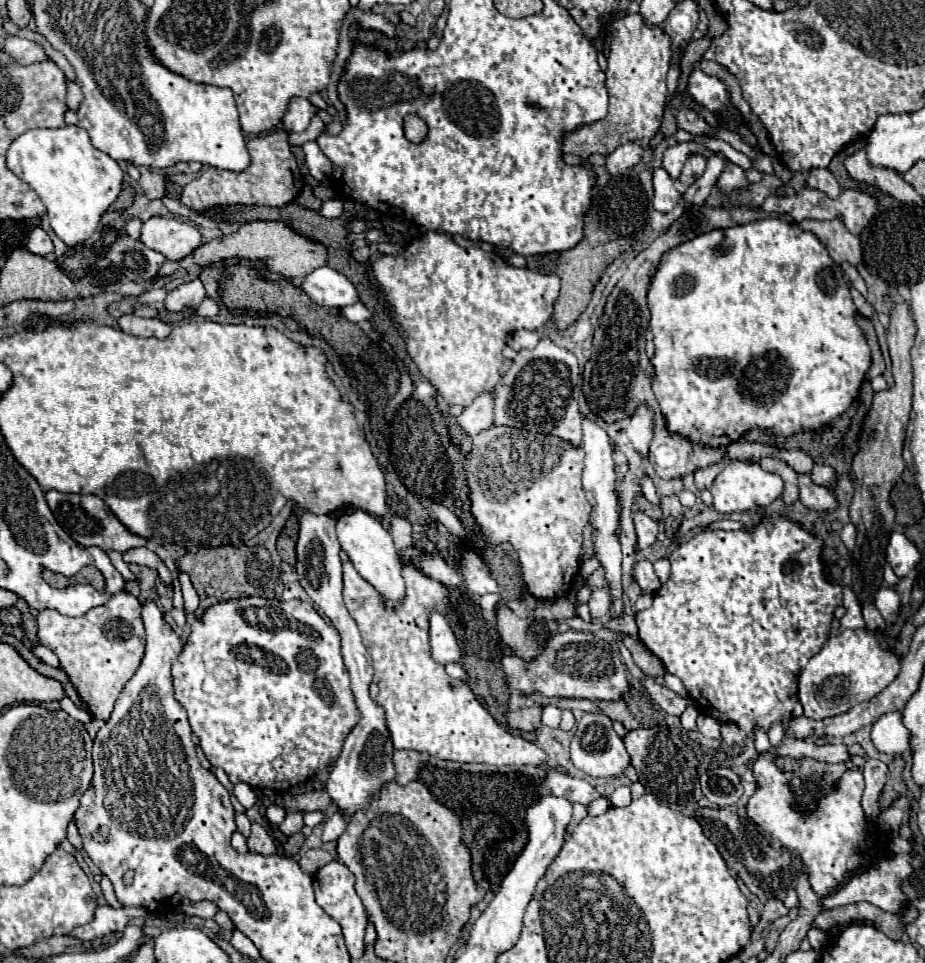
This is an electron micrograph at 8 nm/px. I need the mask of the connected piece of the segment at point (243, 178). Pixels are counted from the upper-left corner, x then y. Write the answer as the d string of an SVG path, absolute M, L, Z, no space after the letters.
M274 130L248 140L250 166L242 172L230 172L220 168L208 168L198 176L198 180L184 186L180 202L192 210L208 210L212 206L234 206L234 204L264 204L264 206L284 206L292 202L300 188L296 176L302 176L298 162L288 144L288 132Z

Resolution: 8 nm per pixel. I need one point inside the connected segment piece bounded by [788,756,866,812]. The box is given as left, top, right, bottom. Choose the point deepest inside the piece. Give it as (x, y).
(811, 780)

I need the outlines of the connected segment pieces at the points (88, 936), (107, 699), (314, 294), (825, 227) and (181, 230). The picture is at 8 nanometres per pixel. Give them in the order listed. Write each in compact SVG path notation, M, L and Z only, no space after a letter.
M98 906L96 908L96 916L90 924L86 926L80 926L72 932L72 936L80 938L80 940L94 940L94 938L102 938L106 934L112 934L112 932L120 932L126 928L126 924L132 920L132 918L138 918L149 914L144 908L135 907L123 907L112 908L112 906Z
M128 592L114 594L110 602L88 610L84 616L68 618L56 610L42 610L36 616L38 638L58 658L60 668L68 674L88 712L98 720L108 720L118 694L134 676L144 656L144 622L140 618L140 602Z
M320 266L312 270L312 274L306 274L298 288L306 292L312 302L326 308L344 308L358 302L354 284L330 266Z
M834 218L834 220L804 220L798 224L802 230L806 232L814 232L814 236L826 246L826 240L830 244L830 258L836 264L842 264L844 260L858 266L862 260L862 248L860 248L860 240L858 236L850 234L846 230L846 226L842 224L842 218Z
M162 216L144 222L140 240L168 260L182 260L202 244L202 236L194 224Z

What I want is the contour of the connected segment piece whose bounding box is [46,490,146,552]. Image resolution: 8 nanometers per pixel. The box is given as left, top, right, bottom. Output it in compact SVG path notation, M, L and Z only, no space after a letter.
M48 490L46 492L46 502L58 520L58 524L64 528L66 534L70 534L78 544L82 546L98 546L104 552L116 550L116 552L126 552L136 546L146 546L146 540L128 532L120 520L110 512L110 508L104 504L102 498L98 496L84 496L84 494L62 494L58 490Z

